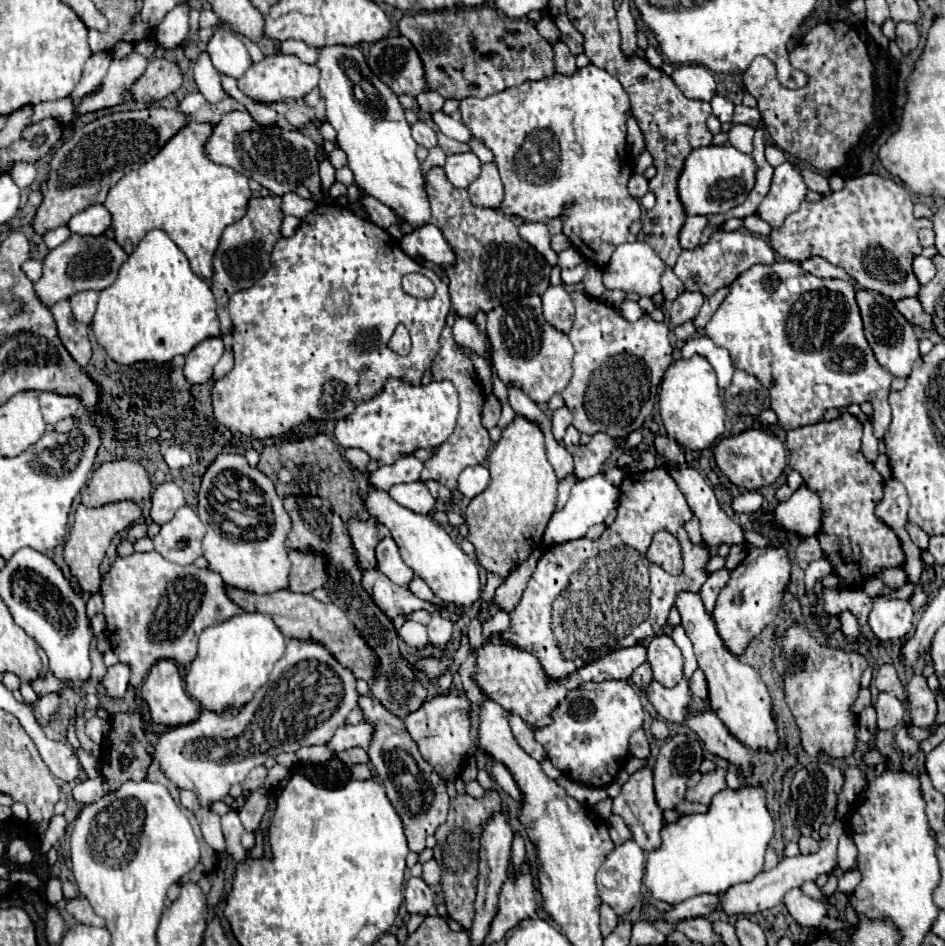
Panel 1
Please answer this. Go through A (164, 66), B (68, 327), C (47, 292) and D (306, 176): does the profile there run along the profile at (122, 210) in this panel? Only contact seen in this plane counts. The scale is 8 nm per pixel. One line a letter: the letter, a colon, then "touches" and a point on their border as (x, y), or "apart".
A: apart
B: apart
C: touches (120, 246)
D: touches (220, 164)

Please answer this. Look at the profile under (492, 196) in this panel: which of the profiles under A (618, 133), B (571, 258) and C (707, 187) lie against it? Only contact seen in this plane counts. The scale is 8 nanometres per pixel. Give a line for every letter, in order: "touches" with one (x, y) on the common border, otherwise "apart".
A: touches (501, 182)
B: apart
C: apart

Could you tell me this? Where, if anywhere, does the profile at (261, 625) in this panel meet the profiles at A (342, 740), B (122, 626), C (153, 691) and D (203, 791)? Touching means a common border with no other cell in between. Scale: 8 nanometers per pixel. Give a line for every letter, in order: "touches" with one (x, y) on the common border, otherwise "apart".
A: apart
B: touches (202, 632)
C: touches (188, 694)
D: touches (268, 676)

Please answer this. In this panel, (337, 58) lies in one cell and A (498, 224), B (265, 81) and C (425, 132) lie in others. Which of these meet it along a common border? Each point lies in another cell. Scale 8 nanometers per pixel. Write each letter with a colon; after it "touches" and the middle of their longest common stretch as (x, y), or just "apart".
A: touches (427, 198)
B: touches (319, 73)
C: touches (412, 136)

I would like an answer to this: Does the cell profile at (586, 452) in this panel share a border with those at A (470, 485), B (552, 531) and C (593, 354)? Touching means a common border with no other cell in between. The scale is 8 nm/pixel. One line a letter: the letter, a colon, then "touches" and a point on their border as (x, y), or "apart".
A: apart
B: touches (590, 476)
C: touches (607, 434)

